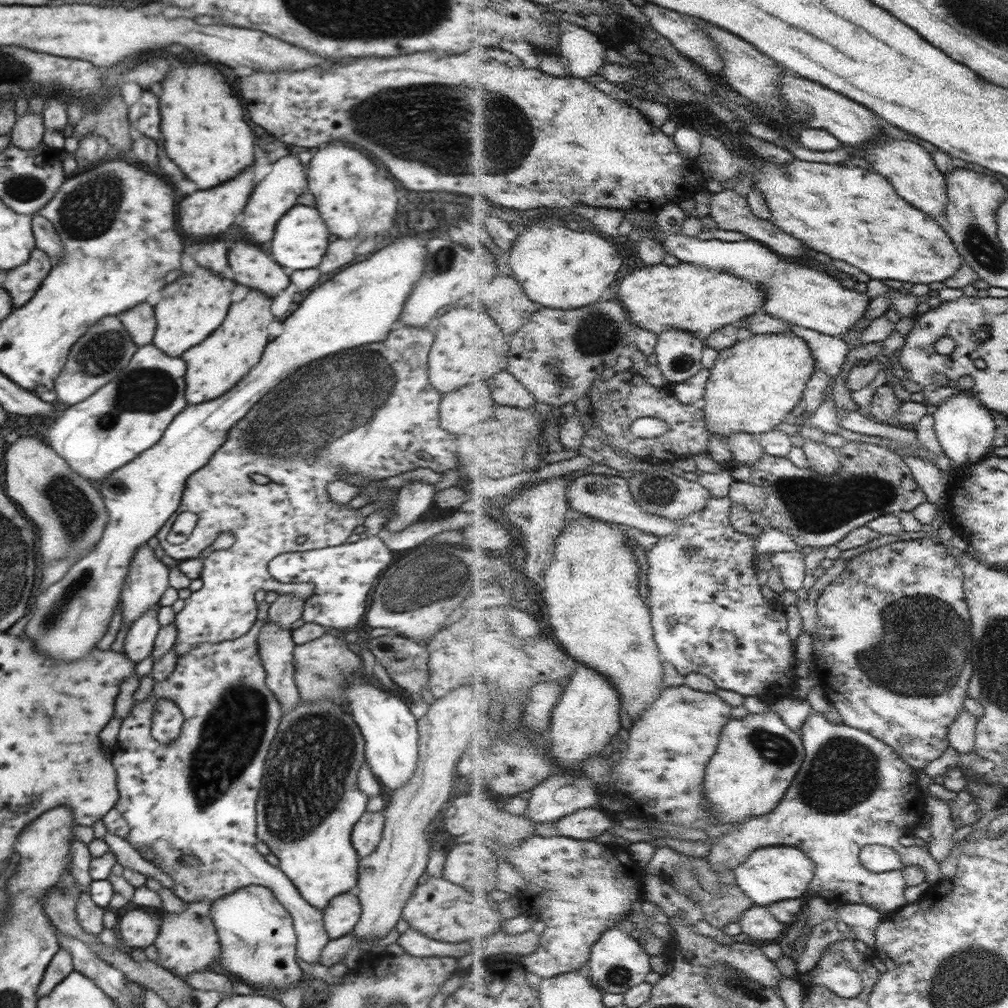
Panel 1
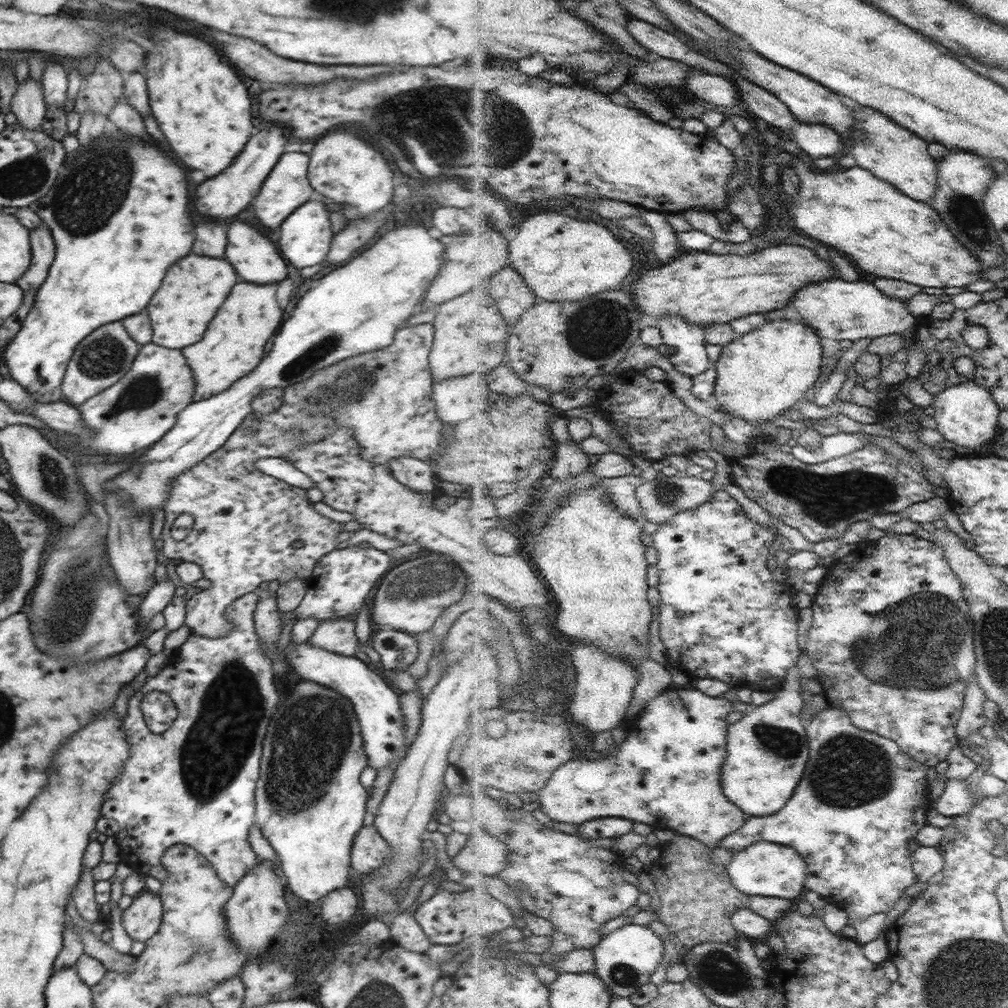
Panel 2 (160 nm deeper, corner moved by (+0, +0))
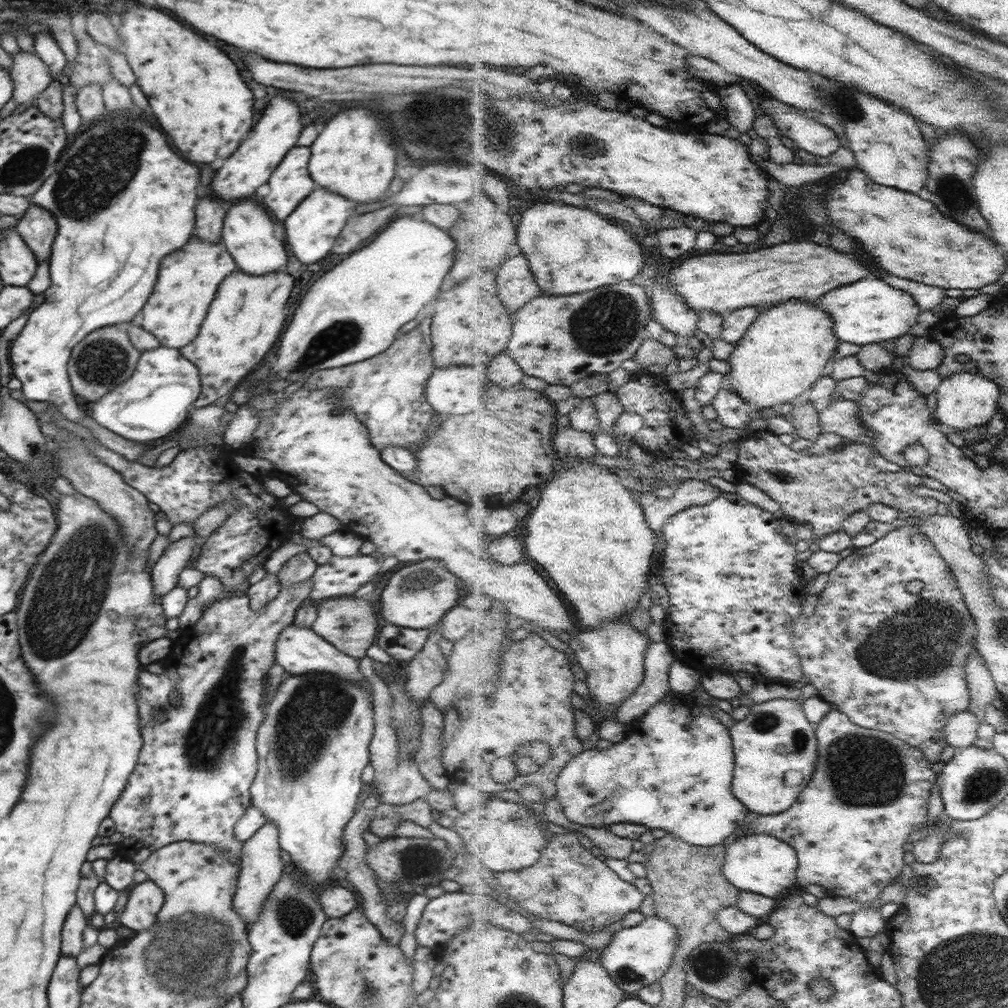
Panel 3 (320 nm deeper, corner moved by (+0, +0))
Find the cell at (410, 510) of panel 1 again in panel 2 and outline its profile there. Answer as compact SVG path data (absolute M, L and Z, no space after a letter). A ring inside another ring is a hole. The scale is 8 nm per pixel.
M401 456L390 460L391 473L402 484L412 490L430 493L434 488L433 472L430 464L414 457Z

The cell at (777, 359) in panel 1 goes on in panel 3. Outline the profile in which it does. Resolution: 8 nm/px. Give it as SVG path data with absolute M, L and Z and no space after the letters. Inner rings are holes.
M791 300L788 304L769 307L764 314L760 314L750 331L737 345L733 358L729 360L733 371L726 379L731 382L732 388L743 396L744 402L756 407L758 411L792 403L824 377L828 362L836 356L839 337L836 336L835 326L835 318L830 316L830 312L820 308L817 302Z

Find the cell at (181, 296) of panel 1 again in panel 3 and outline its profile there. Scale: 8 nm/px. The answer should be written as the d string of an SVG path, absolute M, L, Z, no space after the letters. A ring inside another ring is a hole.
M192 238L180 252L174 252L160 262L154 292L144 304L144 314L139 316L138 323L150 332L162 347L179 350L191 344L200 332L200 324L204 322L208 306L218 292L218 284L228 274L232 274L232 270L236 270L236 264L226 252L224 243L202 242L200 238Z

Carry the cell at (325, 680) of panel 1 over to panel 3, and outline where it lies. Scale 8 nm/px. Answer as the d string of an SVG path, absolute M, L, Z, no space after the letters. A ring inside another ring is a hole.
M353 595L324 599L317 607L317 617L312 623L311 629L318 636L333 644L340 652L362 659L366 656L366 650L376 643L378 630L378 610L370 599Z

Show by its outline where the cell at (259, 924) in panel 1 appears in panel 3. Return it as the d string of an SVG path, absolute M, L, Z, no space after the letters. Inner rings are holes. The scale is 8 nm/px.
M266 822L258 832L254 833L248 840L243 842L241 850L241 869L237 881L233 907L235 911L245 920L248 929L257 921L261 908L272 888L281 880L284 870L284 861L280 857L281 846L279 845L279 832L274 824Z

